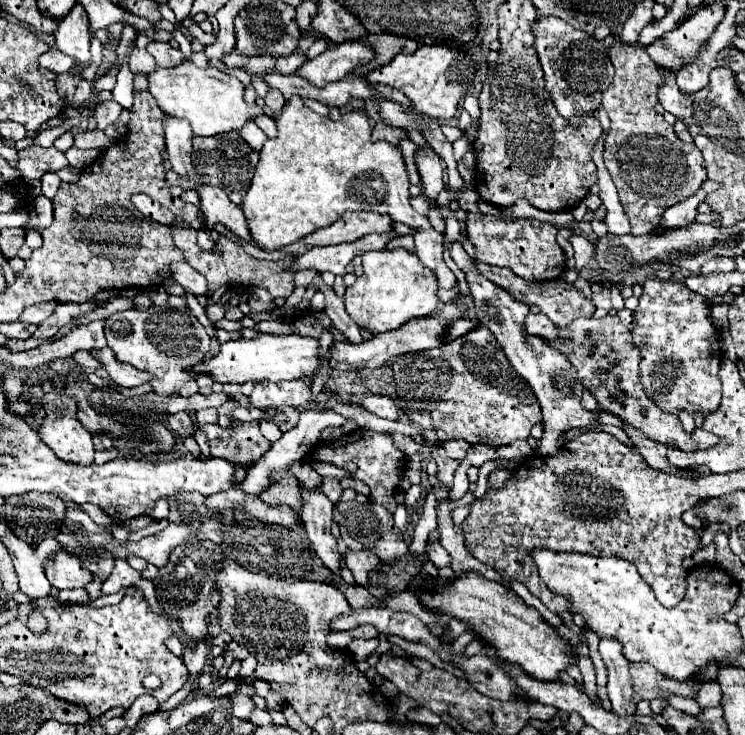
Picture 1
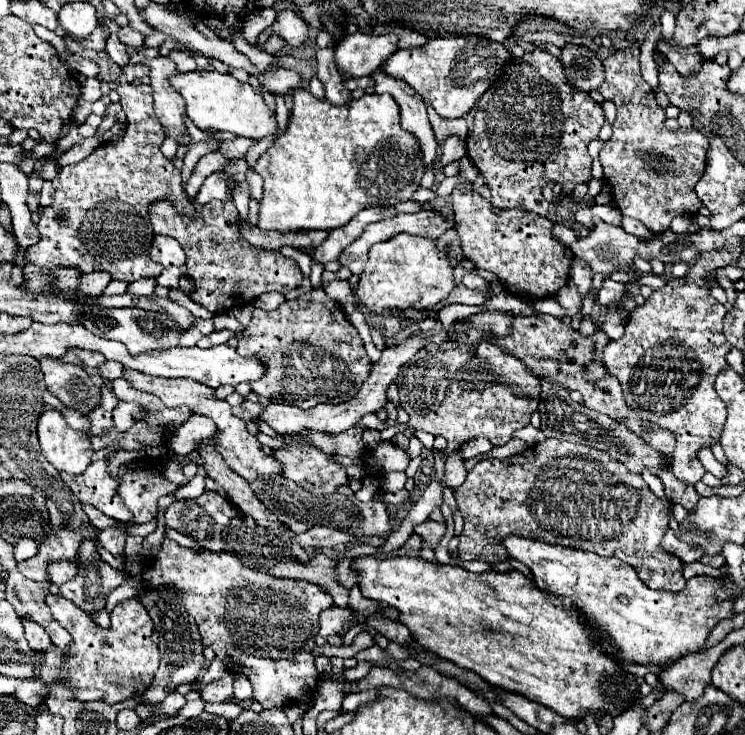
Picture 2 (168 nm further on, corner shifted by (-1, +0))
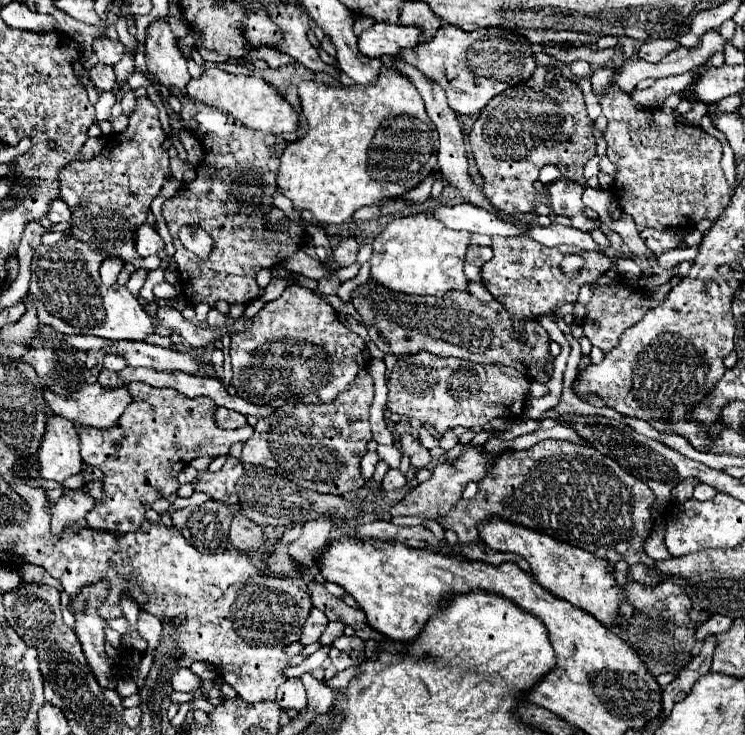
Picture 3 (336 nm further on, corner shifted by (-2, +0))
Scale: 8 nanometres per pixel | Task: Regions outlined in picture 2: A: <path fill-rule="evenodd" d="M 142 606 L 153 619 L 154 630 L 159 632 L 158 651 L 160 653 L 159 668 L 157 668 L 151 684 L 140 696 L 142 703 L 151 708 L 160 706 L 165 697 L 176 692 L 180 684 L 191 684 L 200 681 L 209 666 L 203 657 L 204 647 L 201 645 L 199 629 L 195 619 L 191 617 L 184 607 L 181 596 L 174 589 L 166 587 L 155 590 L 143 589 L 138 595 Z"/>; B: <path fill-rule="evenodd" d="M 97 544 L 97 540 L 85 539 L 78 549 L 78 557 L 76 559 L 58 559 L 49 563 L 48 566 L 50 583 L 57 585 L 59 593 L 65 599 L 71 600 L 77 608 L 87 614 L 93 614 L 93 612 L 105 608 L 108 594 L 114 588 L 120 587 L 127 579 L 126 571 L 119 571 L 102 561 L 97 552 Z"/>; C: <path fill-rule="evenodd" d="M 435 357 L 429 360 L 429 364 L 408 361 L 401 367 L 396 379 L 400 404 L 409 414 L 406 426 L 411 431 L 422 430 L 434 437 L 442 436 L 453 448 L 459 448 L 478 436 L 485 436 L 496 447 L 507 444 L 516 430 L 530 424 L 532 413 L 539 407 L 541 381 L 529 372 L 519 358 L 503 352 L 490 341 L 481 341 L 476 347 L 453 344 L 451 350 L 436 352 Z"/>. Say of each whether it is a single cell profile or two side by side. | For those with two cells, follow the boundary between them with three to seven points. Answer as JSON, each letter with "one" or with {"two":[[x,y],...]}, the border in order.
{"A":"one","B":{"two":[[77,557],[78,569],[76,575],[58,586]]},"C":"one"}

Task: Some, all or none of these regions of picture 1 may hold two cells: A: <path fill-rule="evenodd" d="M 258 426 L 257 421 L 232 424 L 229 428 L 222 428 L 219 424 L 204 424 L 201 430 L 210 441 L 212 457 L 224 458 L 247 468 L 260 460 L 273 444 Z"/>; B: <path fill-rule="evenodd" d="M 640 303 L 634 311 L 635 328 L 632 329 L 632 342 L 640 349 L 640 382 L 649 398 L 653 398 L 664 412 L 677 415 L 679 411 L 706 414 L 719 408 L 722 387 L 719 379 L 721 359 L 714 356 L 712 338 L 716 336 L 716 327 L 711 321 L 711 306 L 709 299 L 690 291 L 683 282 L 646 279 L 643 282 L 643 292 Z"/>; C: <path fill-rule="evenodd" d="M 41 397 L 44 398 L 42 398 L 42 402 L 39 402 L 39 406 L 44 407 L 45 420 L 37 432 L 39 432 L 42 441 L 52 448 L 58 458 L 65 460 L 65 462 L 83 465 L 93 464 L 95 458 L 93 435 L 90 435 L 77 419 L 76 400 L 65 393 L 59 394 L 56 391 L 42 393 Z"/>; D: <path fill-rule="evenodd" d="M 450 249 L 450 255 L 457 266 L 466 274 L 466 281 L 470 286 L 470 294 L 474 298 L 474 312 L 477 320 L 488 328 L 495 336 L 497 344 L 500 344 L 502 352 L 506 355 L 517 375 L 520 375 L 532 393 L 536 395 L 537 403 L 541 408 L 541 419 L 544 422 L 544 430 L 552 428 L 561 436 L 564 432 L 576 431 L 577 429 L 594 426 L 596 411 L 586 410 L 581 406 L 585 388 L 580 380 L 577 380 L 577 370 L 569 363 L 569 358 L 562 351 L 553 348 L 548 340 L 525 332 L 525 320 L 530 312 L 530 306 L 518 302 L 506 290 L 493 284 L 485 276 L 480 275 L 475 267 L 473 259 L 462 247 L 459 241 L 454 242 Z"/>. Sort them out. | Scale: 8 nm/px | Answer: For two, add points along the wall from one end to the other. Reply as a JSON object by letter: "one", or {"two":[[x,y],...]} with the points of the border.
{"A":"one","B":"one","C":"one","D":"one"}

